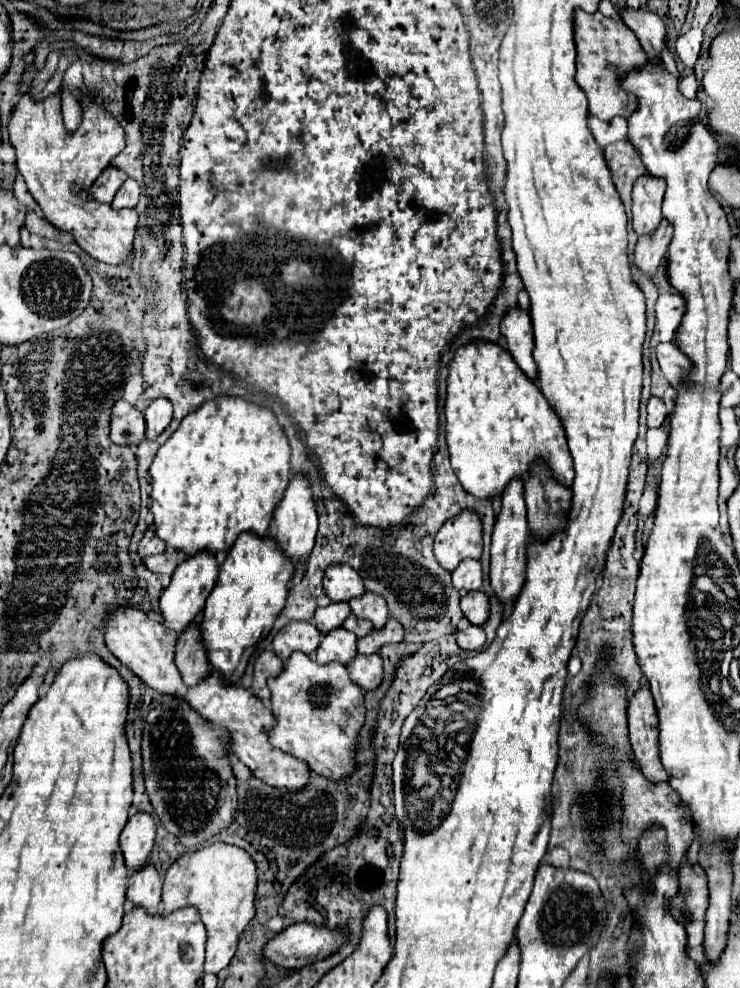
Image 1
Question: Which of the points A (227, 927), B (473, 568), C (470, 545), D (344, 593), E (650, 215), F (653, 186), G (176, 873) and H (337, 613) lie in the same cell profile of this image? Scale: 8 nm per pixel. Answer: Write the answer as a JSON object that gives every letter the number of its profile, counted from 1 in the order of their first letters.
{"A":1,"B":2,"C":3,"D":4,"E":5,"F":5,"G":1,"H":6}

